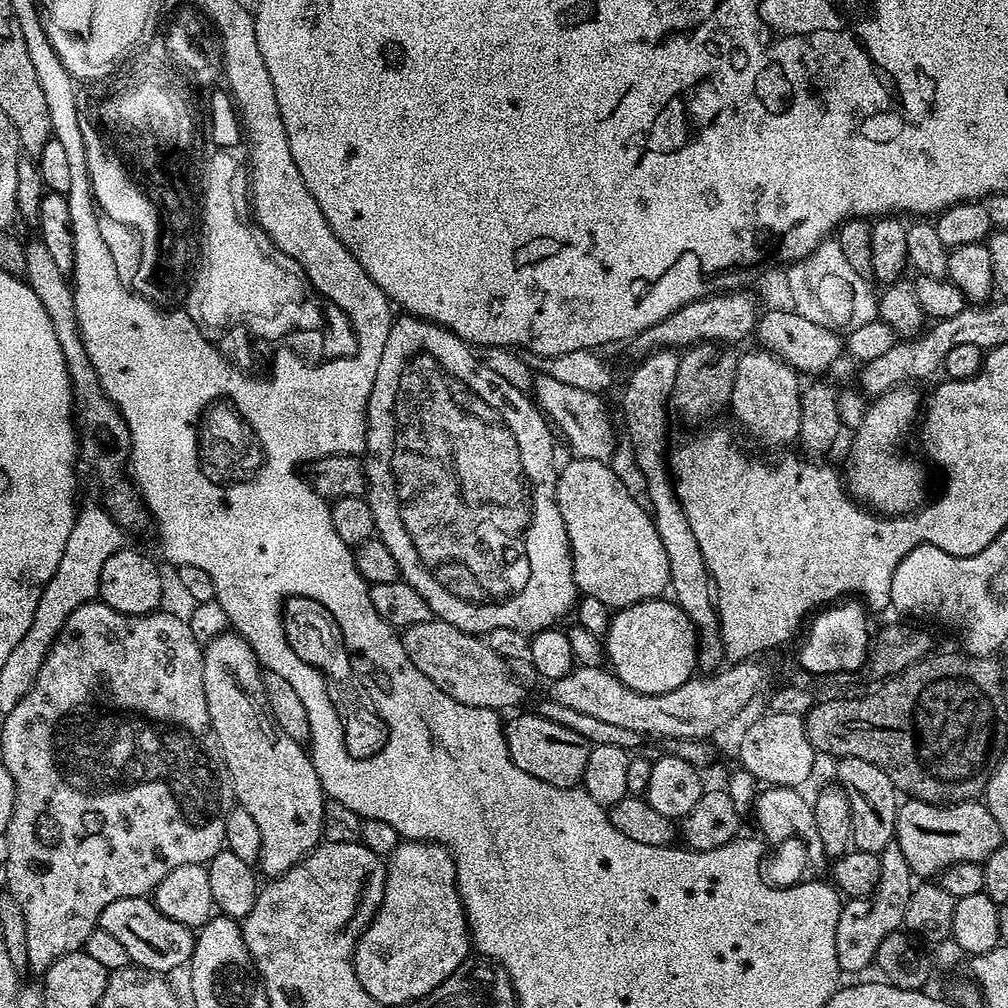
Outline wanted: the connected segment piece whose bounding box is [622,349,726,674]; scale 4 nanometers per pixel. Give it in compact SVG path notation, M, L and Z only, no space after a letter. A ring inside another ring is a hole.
M657 349L643 357L631 374L622 394L622 418L625 437L634 448L636 464L641 468L650 495L650 515L665 547L667 565L670 566L669 587L674 602L687 614L697 631L697 667L706 674L715 673L725 661L724 643L721 640L719 613L716 611L711 576L698 540L686 519L684 507L677 497L675 483L668 467L668 407L670 394L680 365L679 355L671 349Z

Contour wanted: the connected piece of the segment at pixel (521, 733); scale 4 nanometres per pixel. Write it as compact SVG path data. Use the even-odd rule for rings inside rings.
M528 710L525 716L514 717L509 724L507 721L503 730L510 758L514 758L518 770L526 770L526 774L534 774L534 778L550 782L555 788L575 788L583 781L590 744L581 734L547 721L532 710Z

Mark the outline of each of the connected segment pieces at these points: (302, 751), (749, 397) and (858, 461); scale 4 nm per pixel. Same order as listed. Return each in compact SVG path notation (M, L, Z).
M235 630L223 631L207 641L203 649L202 682L206 686L206 710L210 714L216 744L220 748L220 758L228 770L229 780L232 781L235 803L254 817L254 823L262 834L259 871L264 871L265 877L275 878L283 872L289 872L303 856L321 843L326 803L324 787L320 784L312 765L312 757L306 751L305 745L282 734L282 730L272 721L264 693L262 664L256 659L256 650Z
M741 351L736 357L737 374L734 376L730 412L736 415L736 420L742 427L761 436L770 447L795 445L800 435L801 377L796 369L774 353L759 351Z
M901 386L899 388L891 388L889 392L886 394L882 394L881 396L875 397L869 403L868 409L866 410L866 414L862 418L862 426L858 426L854 430L854 435L856 436L852 440L852 457L848 460L848 472L846 471L846 488L850 493L853 500L864 505L865 508L877 513L883 514L885 517L891 518L894 516L907 516L908 513L916 511L917 508L921 507L925 503L926 495L924 496L924 468L919 464L916 460L911 460L908 456L903 456L900 453L900 439L903 438L904 435L907 434L908 431L913 431L914 425L917 423L918 417L922 412L922 396L919 396L918 393L915 392L915 387L912 386Z

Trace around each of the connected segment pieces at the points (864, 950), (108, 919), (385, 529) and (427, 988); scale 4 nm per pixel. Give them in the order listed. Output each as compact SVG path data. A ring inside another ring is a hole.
M894 842L887 844L878 855L880 877L875 892L867 902L848 902L840 909L838 930L834 934L834 950L838 950L838 966L844 974L873 967L882 938L886 938L886 934L891 932L901 931L906 902L910 902L914 877L910 862L906 862L906 854L902 854L902 846Z
M148 896L118 898L118 902L110 902L110 906L106 906L106 910L102 910L98 926L102 930L106 930L106 934L110 934L123 946L129 961L135 967L144 968L147 972L169 974L168 972L182 967L183 964L185 967L191 961L192 951L196 945L196 932L191 928L182 926L182 922L174 922L174 918L166 918L166 914L162 914L162 910L158 910Z
M407 314L397 315L393 319L392 325L390 326L390 334L386 338L386 346L382 349L382 359L378 362L378 374L374 378L374 390L370 390L370 398L368 399L368 429L366 430L366 442L364 443L366 455L363 457L364 473L368 478L366 499L370 506L370 514L374 514L375 535L386 546L386 550L390 550L390 554L394 554L394 562L398 562L400 579L405 580L410 586L414 586L414 590L418 590L418 594L422 594L422 598L426 598L426 606L430 606L435 619L450 622L450 626L458 626L458 630L462 630L463 632L488 634L484 632L492 632L495 628L513 628L516 632L535 634L542 631L543 628L557 627L561 623L559 620L567 612L569 615L578 603L578 589L576 579L572 573L572 551L568 548L566 526L562 522L562 514L558 510L558 502L556 501L558 463L556 464L555 458L552 457L553 429L550 427L549 421L546 419L544 413L536 407L535 403L529 397L527 400L524 396L527 396L525 389L510 386L510 382L506 382L500 375L492 373L480 361L480 357L474 351L473 345L462 338L458 338L449 328L444 328L441 324L434 324L431 320L421 320L419 316L409 316Z
M404 840L386 857L386 867L388 873L380 909L360 936L352 961L358 982L370 998L386 1006L408 1006L442 986L442 982L469 959L468 917L464 915L460 891L456 889L456 864L443 844L433 844L431 840Z

